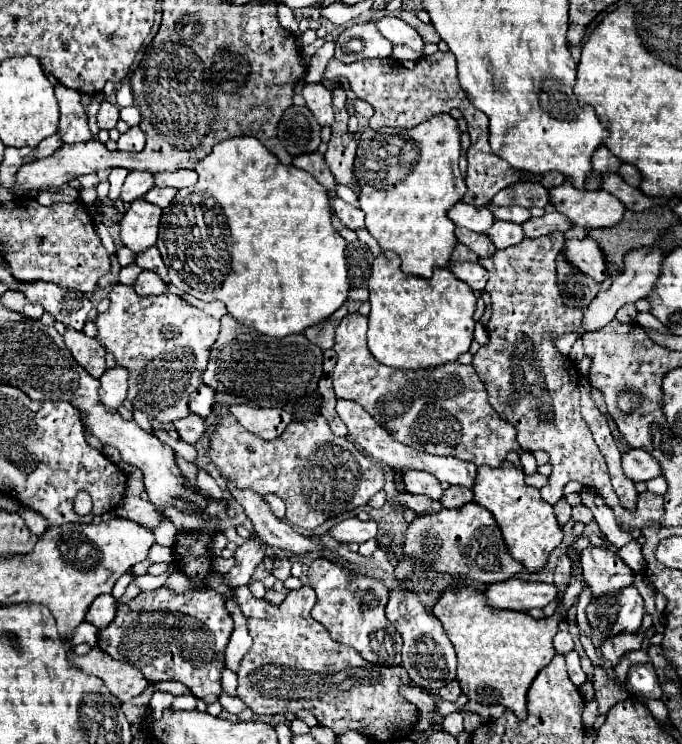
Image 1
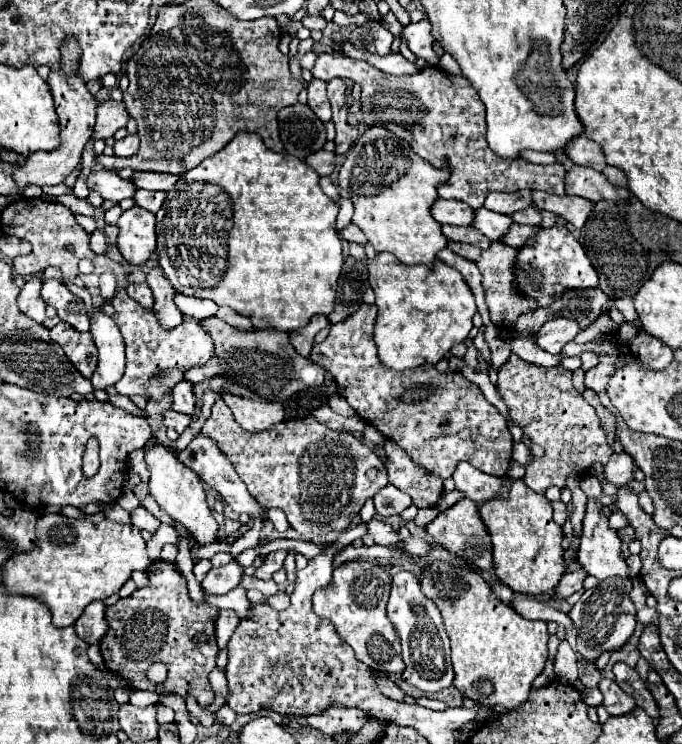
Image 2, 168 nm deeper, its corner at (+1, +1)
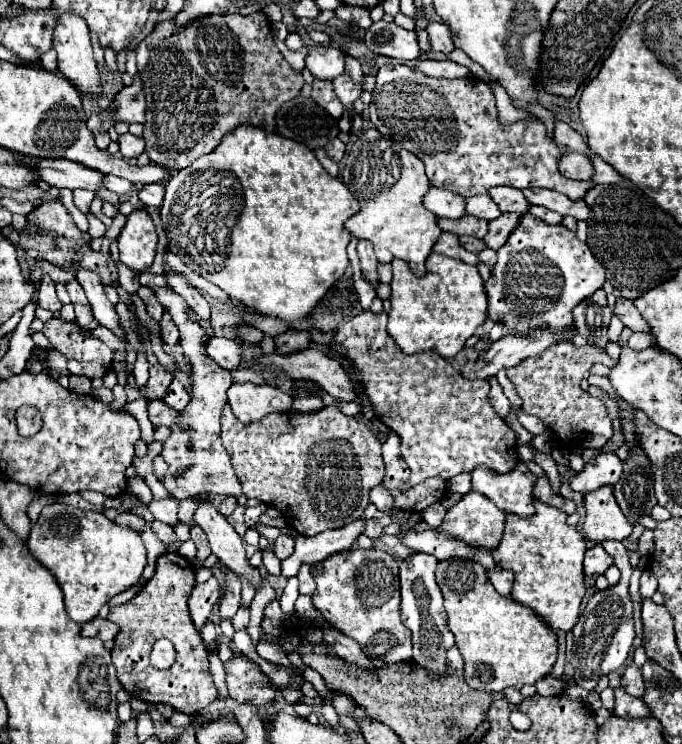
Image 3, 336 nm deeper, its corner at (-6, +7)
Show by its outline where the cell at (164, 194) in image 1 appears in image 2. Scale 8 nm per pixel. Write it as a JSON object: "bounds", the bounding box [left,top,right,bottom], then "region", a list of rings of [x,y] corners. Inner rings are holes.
{"bounds":[135,191,165,213],"region":[[[137,191],[135,193],[135,205],[151,211],[151,213],[157,213],[159,207],[163,205],[163,199],[165,199],[165,193],[163,191]]]}

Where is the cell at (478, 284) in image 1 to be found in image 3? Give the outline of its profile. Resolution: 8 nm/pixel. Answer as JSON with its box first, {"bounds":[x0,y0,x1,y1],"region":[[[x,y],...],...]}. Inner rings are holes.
{"bounds":[434,233,480,267],"region":[[[442,233],[442,235],[440,235],[440,239],[438,239],[436,245],[434,245],[434,251],[440,253],[440,255],[446,255],[446,257],[454,257],[454,259],[458,259],[458,261],[470,263],[470,265],[474,265],[474,267],[478,267],[478,263],[480,263],[478,255],[466,251],[466,249],[458,243],[458,237],[448,235],[448,233]]]}

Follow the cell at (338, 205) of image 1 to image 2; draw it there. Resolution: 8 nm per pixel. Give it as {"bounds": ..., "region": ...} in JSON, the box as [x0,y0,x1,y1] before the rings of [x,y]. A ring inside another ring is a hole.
{"bounds":[341,223,367,245],"region":[[[349,223],[349,225],[343,229],[341,237],[343,237],[345,241],[353,241],[353,243],[359,243],[359,245],[365,245],[365,243],[367,243],[367,241],[365,241],[365,233],[361,233],[357,227],[353,227],[353,223]]]}

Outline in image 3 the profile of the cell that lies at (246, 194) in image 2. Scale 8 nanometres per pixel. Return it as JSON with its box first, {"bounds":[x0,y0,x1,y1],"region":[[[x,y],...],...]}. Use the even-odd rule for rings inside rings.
{"bounds":[160,125,360,323],"region":[[[240,125],[230,137],[224,137],[222,143],[212,153],[196,159],[190,167],[178,171],[166,183],[166,195],[164,195],[164,203],[160,209],[160,219],[162,219],[164,231],[166,231],[168,251],[174,253],[176,257],[180,257],[192,271],[202,275],[206,281],[218,285],[220,289],[224,289],[234,301],[238,301],[262,315],[268,315],[272,319],[280,319],[284,323],[294,323],[298,319],[308,317],[318,307],[318,303],[326,295],[326,291],[336,283],[336,279],[340,279],[344,275],[344,271],[348,267],[346,247],[350,243],[350,233],[346,231],[344,223],[358,209],[360,209],[358,199],[348,191],[348,187],[338,177],[330,177],[324,171],[324,167],[320,165],[316,155],[312,151],[308,151],[308,147],[304,147],[300,143],[292,143],[290,139],[284,139],[274,133],[266,133],[264,129],[258,129],[252,125]]]}

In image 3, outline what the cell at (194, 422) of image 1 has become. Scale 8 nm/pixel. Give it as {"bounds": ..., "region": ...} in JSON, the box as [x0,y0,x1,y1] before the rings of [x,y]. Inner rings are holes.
{"bounds":[148,401,180,427],"region":[[[150,401],[148,403],[148,415],[150,415],[150,421],[154,427],[160,427],[160,425],[172,427],[172,425],[176,425],[180,411],[168,407],[164,401]]]}

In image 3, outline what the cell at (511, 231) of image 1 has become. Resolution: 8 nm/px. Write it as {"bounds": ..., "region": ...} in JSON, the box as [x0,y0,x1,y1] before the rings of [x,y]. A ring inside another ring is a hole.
{"bounds":[466,195,502,221],"region":[[[476,195],[472,199],[466,199],[466,213],[484,221],[494,221],[502,215],[490,195]]]}

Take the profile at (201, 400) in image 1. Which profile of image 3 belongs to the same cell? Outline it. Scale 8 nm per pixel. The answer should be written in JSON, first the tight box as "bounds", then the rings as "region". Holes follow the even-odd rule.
{"bounds":[164,379,190,411],"region":[[[174,379],[174,381],[170,383],[166,395],[164,395],[164,403],[168,403],[170,407],[182,411],[182,409],[188,405],[188,401],[190,401],[190,393],[188,393],[186,385],[182,385],[178,379]]]}

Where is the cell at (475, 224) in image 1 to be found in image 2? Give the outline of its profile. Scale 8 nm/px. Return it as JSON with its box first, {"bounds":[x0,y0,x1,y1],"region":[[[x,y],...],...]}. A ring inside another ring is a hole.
{"bounds":[431,199,473,225],"region":[[[437,199],[431,207],[433,219],[437,219],[441,225],[471,225],[473,221],[473,209],[461,201],[447,201]]]}

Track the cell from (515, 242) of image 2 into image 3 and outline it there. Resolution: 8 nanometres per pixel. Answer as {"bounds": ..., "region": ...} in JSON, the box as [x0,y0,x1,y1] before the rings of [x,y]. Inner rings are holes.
{"bounds":[484,213,520,249],"region":[[[502,213],[496,221],[490,223],[490,231],[484,237],[486,245],[490,249],[498,249],[500,245],[504,245],[504,241],[510,237],[510,233],[514,231],[514,225],[518,225],[520,215],[518,213]]]}

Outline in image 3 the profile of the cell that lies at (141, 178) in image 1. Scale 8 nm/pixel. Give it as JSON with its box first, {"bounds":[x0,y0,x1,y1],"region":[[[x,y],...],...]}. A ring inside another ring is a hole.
{"bounds":[24,159,104,191],"region":[[[24,159],[30,165],[40,167],[40,179],[50,183],[52,187],[68,187],[68,189],[88,189],[100,191],[104,187],[104,175],[96,169],[88,169],[80,163],[72,163],[66,159]]]}

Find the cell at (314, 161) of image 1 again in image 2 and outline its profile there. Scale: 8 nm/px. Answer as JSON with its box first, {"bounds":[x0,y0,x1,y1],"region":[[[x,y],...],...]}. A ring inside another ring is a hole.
{"bounds":[305,149,337,177],"region":[[[321,149],[321,151],[313,153],[313,155],[309,155],[309,157],[305,159],[305,163],[307,163],[309,167],[313,167],[313,169],[323,177],[323,175],[331,175],[331,173],[333,173],[335,163],[337,163],[337,155]]]}

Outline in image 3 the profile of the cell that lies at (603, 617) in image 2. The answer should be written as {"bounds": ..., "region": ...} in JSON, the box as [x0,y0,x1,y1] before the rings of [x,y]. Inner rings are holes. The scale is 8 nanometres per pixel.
{"bounds":[572,543,636,691],"region":[[[602,543],[606,551],[614,557],[614,565],[620,569],[620,581],[616,585],[608,585],[602,591],[596,591],[590,599],[586,609],[582,609],[578,623],[574,625],[574,653],[572,653],[572,667],[574,667],[574,681],[586,691],[592,691],[598,685],[602,675],[622,667],[630,655],[632,641],[636,637],[632,625],[632,597],[628,591],[632,567],[628,561],[628,551],[622,543]]]}

